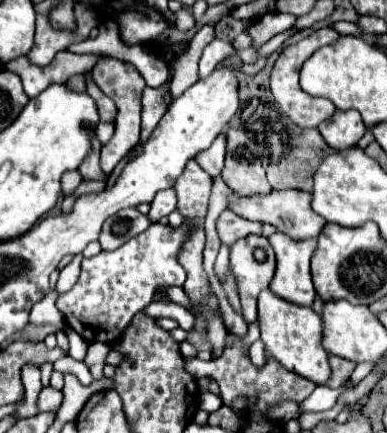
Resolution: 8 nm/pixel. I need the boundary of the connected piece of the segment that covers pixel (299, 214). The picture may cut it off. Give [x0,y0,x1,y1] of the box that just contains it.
[227,189,327,239]

